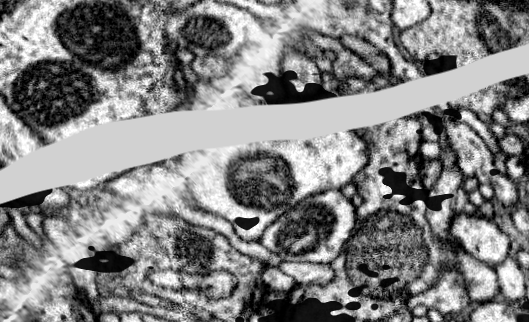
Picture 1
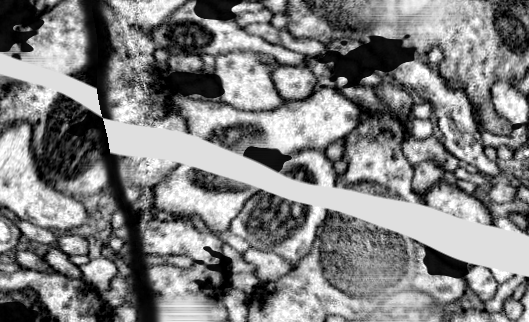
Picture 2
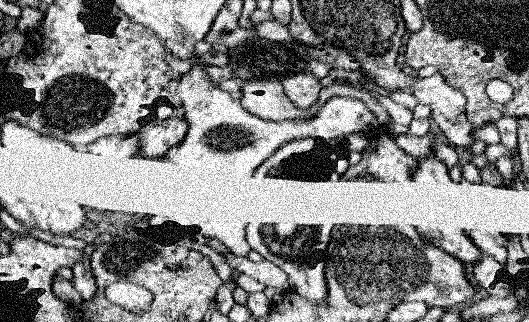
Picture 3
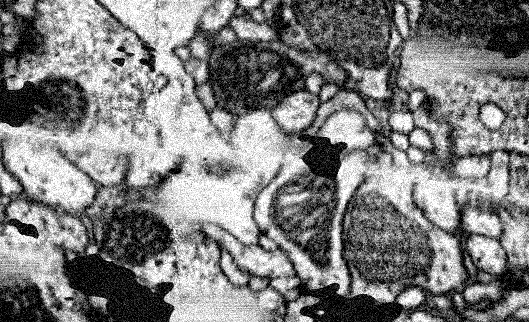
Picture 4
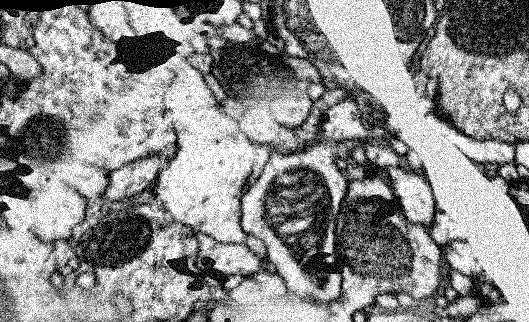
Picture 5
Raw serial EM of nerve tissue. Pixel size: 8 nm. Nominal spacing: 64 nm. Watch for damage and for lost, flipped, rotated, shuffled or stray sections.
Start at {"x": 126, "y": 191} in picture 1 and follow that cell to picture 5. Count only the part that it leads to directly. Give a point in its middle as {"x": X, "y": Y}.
{"x": 91, "y": 184}

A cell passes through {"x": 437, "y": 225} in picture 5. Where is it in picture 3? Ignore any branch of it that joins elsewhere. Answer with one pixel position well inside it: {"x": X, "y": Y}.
{"x": 490, "y": 240}

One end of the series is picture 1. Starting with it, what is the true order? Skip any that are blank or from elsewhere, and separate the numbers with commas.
1, 2, 3, 4, 5

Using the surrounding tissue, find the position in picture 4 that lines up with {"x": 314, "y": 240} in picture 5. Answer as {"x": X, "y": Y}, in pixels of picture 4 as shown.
{"x": 324, "y": 242}

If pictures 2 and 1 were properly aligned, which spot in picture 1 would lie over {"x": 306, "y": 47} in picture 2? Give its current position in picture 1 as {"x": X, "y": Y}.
{"x": 313, "y": 38}

